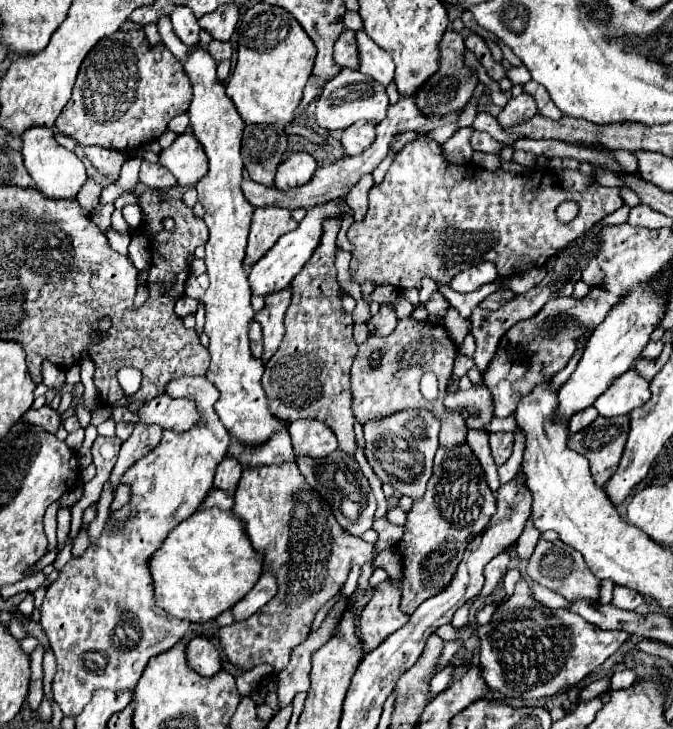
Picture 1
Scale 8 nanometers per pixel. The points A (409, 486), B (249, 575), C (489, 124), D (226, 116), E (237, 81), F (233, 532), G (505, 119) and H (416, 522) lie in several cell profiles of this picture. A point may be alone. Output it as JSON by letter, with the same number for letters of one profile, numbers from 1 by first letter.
{"A":1,"B":2,"C":3,"D":4,"E":5,"F":2,"G":6,"H":7}

